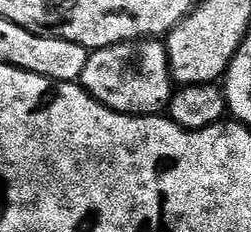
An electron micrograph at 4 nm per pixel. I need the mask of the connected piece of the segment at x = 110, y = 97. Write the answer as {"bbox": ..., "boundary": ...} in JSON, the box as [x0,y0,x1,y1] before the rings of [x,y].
{"bbox":[79,43,175,115],"boundary":[[[126,43],[124,45],[112,45],[106,49],[94,49],[90,52],[89,62],[81,73],[79,81],[96,101],[102,101],[108,109],[134,115],[160,114],[164,110],[161,108],[164,105],[166,108],[172,102],[175,92],[173,74],[169,72],[167,49],[161,43],[145,43],[137,48],[134,48],[132,44]]]}

